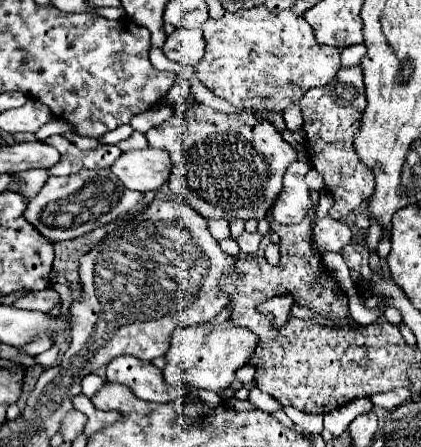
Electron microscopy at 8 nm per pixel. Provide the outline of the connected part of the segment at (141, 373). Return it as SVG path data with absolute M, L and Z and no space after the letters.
M120 355L106 365L108 381L118 381L130 385L136 397L154 403L170 403L182 395L190 393L190 385L172 387L164 381L164 375L150 361L142 361L134 355Z

